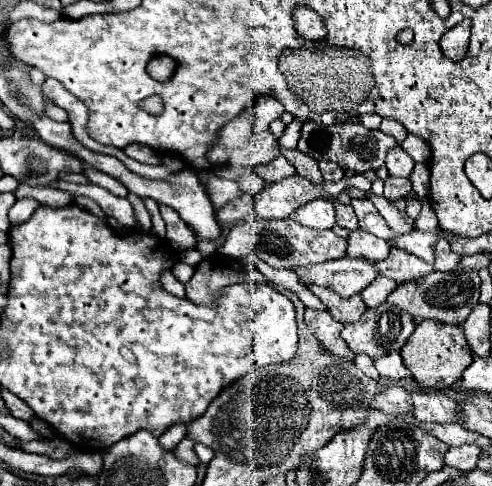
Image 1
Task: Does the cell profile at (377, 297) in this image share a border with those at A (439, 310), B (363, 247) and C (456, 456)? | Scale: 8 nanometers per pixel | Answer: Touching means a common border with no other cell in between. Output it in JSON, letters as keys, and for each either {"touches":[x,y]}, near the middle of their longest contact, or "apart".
{"A":{"touches":[392,291]},"B":"apart","C":"apart"}

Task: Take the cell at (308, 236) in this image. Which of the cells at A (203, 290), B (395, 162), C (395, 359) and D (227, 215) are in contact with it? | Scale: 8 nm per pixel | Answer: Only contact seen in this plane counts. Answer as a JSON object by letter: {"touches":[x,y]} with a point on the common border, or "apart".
{"A":{"touches":[228,256]},"B":"apart","C":"apart","D":{"touches":[241,219]}}

